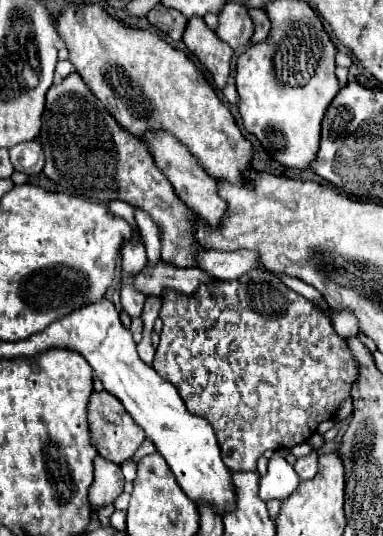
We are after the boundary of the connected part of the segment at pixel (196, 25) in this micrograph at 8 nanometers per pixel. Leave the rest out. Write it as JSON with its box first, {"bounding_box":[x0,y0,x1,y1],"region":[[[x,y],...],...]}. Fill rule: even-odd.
{"bounding_box":[184,18,234,90],"region":[[[202,18],[188,20],[188,28],[184,32],[184,44],[212,74],[216,88],[222,90],[230,76],[230,62],[234,50],[228,44],[220,42],[220,38],[216,38],[216,34],[204,24]]]}

